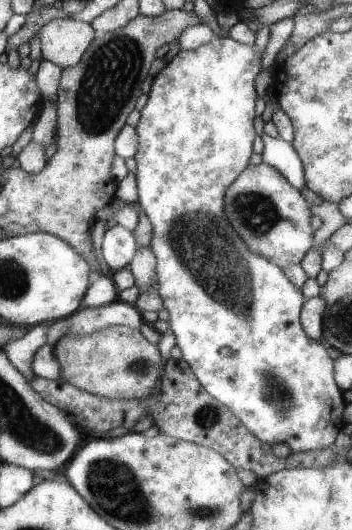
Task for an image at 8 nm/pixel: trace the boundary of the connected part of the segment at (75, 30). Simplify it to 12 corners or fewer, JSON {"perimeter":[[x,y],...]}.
{"perimeter":[[51,19],[36,34],[42,57],[62,69],[91,46],[91,23]]}

